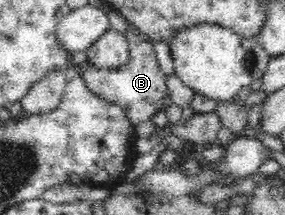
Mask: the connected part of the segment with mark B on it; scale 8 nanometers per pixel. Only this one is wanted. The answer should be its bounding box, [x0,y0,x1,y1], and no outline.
[81,28,167,126]

